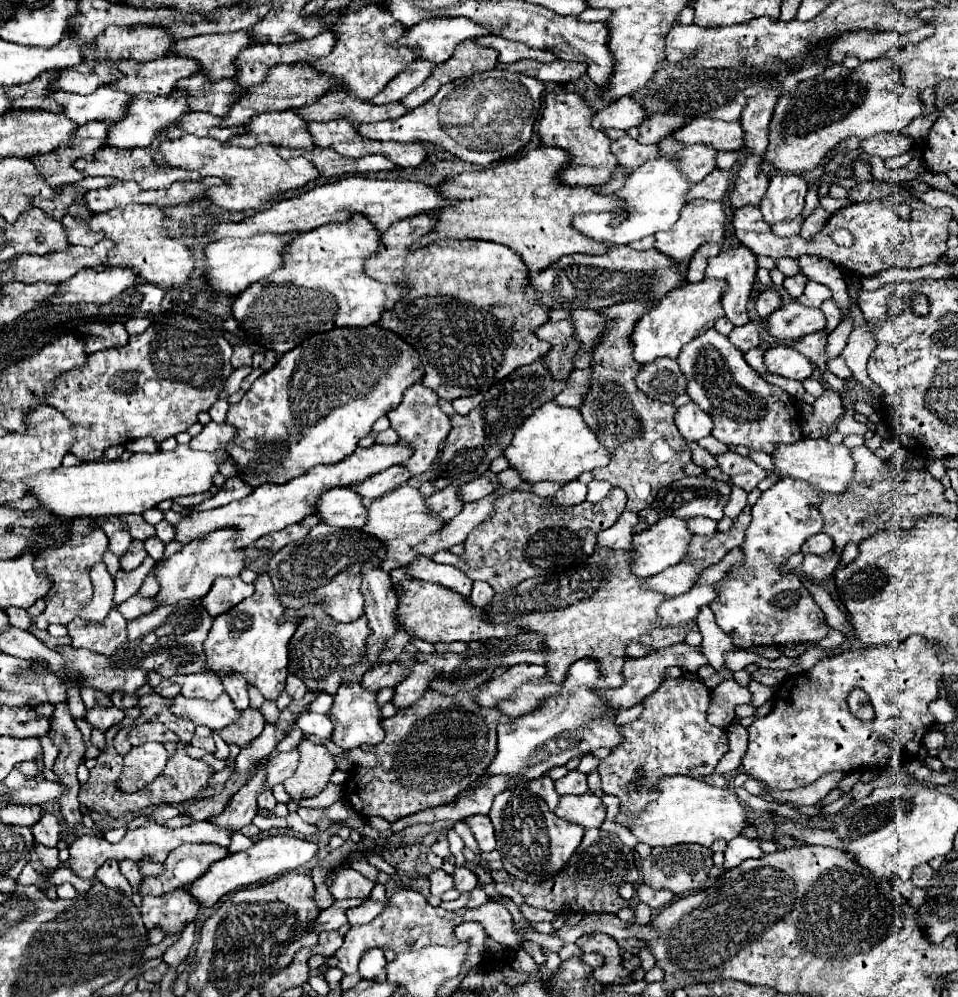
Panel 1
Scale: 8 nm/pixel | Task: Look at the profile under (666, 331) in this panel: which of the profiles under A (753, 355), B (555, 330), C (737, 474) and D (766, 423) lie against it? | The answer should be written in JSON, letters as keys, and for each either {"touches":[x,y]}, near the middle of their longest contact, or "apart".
{"A":"apart","B":"apart","C":"apart","D":{"touches":[693,339]}}

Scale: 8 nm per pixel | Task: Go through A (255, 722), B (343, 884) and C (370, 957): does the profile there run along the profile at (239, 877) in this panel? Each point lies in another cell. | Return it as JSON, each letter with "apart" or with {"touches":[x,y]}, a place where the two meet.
{"A":"apart","B":"apart","C":"apart"}

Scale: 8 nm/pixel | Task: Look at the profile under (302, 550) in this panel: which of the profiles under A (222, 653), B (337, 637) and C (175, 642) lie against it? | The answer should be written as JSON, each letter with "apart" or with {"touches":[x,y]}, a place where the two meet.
{"A":{"touches":[275,589]},"B":{"touches":[326,611]},"C":"apart"}

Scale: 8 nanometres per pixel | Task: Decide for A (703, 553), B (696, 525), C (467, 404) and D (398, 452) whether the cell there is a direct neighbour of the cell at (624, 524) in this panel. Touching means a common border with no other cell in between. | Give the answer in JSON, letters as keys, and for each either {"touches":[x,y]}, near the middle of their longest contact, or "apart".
{"A":"apart","B":"apart","C":"apart","D":"apart"}

